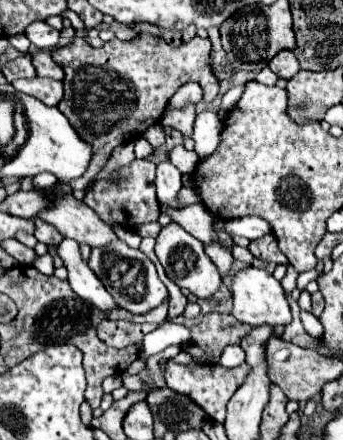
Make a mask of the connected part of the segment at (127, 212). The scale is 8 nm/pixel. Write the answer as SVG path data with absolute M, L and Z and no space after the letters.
M134 160L128 166L118 168L106 180L96 178L84 194L84 202L108 224L108 226L122 226L128 230L136 230L146 222L156 222L160 212L160 202L154 194L154 178L156 178L156 164L150 160Z

